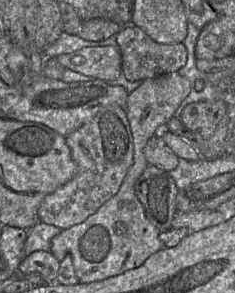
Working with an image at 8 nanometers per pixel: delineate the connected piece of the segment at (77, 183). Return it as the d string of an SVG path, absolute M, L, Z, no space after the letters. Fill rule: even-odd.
M119 105L103 107L88 123L66 137L77 173L48 194L38 210L40 222L67 229L86 220L120 189L133 162L134 144L125 109Z

